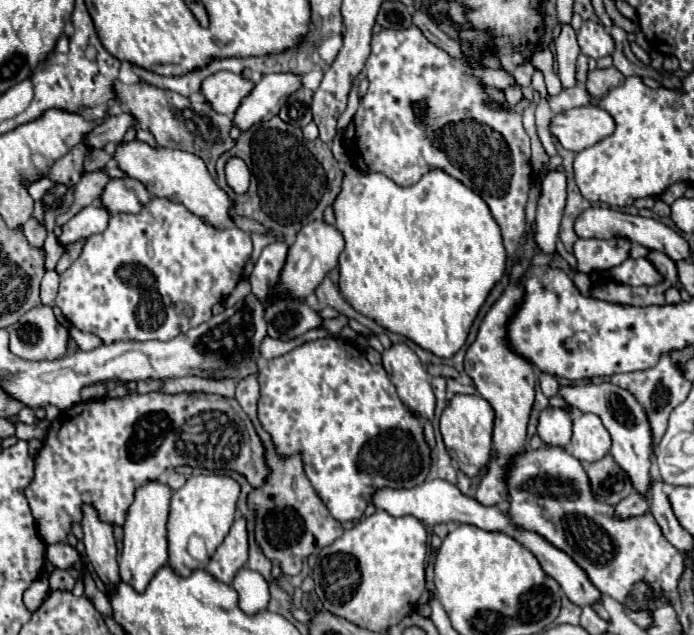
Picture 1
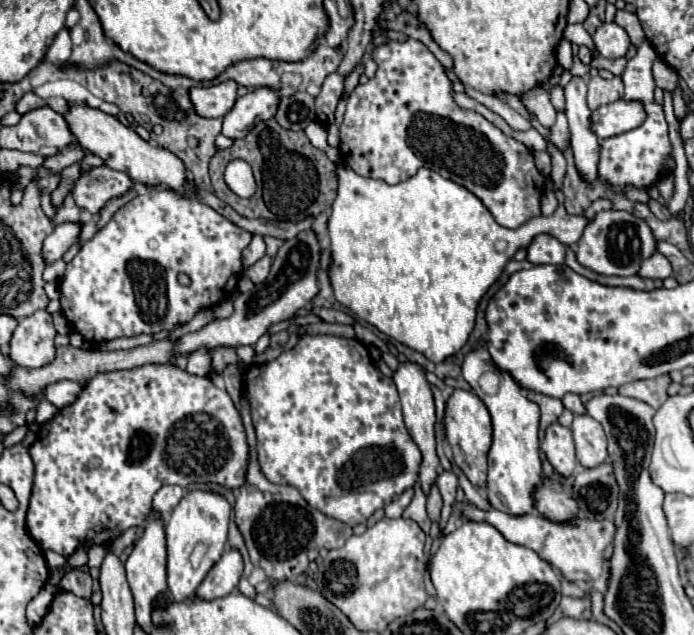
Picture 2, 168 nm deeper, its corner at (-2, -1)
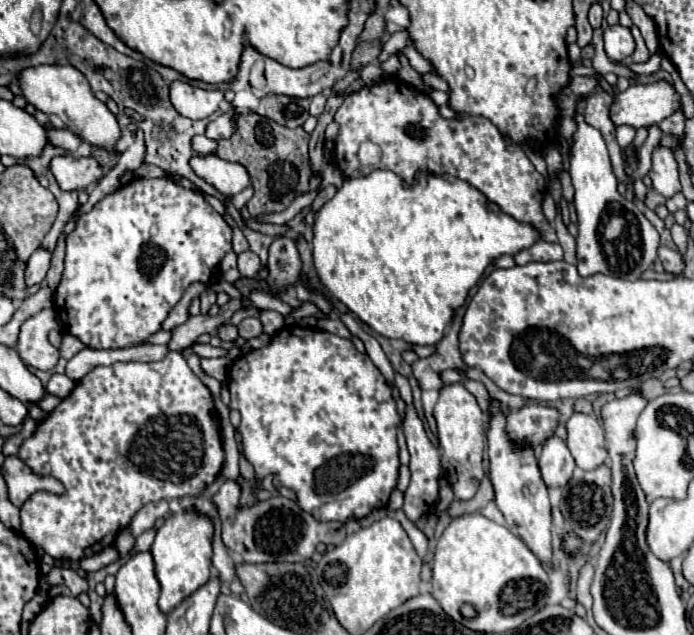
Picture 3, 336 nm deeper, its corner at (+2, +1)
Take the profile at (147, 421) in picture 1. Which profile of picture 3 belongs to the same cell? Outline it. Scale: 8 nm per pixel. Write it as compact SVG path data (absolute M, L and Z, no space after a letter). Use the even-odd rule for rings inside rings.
M170 352L164 360L160 362L116 362L110 366L98 366L92 372L88 372L78 384L76 388L70 392L70 396L66 396L48 416L46 416L46 424L44 420L38 422L34 434L30 438L26 438L18 450L18 458L36 474L36 476L54 476L56 480L60 480L66 486L66 494L62 496L54 496L48 492L36 492L34 496L30 496L24 506L20 508L20 518L22 518L22 534L34 544L44 548L46 554L50 554L56 560L82 560L88 558L92 554L102 552L104 548L112 546L116 536L128 526L128 522L132 520L132 516L148 502L158 502L158 500L172 500L172 498L184 498L184 496L198 496L206 486L210 486L222 464L224 464L224 448L222 448L222 440L220 440L220 428L218 428L218 418L214 412L214 402L212 402L212 394L210 390L202 384L202 380L190 370L190 366L186 364L184 356L178 352Z

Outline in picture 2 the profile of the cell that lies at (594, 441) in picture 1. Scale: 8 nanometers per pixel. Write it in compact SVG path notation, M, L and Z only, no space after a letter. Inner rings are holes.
M580 414L574 418L570 428L576 442L576 458L582 466L594 468L608 460L606 434L598 420L590 418L588 414Z

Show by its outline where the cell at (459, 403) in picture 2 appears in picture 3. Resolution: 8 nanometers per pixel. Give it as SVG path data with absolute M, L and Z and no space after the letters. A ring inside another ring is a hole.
M458 382L440 388L438 402L434 406L434 418L438 426L438 444L442 448L442 468L448 482L454 488L456 500L470 500L484 476L484 414L476 398Z

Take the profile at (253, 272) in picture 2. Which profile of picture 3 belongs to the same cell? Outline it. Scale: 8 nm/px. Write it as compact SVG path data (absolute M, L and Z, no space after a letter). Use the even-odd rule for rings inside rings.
M250 250L238 254L238 270L240 270L240 276L246 276L246 278L256 276L258 270L260 270L258 256L254 252L250 252Z

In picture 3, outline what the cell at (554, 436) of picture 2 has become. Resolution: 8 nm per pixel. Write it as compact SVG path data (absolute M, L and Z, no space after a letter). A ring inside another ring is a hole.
M558 436L550 438L544 448L542 454L538 458L538 468L542 474L542 480L548 488L558 488L568 484L568 480L572 478L574 472L574 458L566 446L566 442L562 442Z

